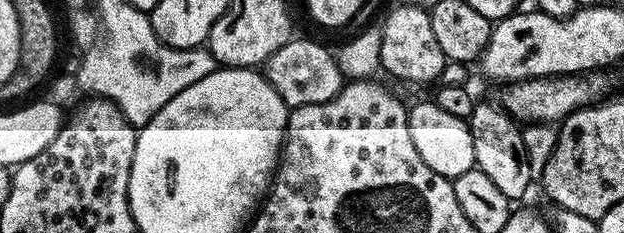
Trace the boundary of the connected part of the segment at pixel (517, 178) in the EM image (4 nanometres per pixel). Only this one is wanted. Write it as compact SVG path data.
M478 102L467 120L475 149L475 167L491 177L491 181L502 191L503 197L517 201L528 193L529 182L534 182L535 176L529 168L518 120L496 102L493 103Z

